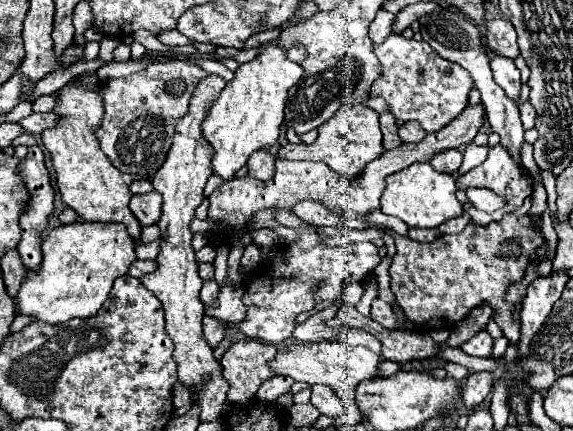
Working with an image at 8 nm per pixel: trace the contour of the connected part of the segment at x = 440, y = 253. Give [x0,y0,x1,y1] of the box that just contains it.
[390,213,544,363]

